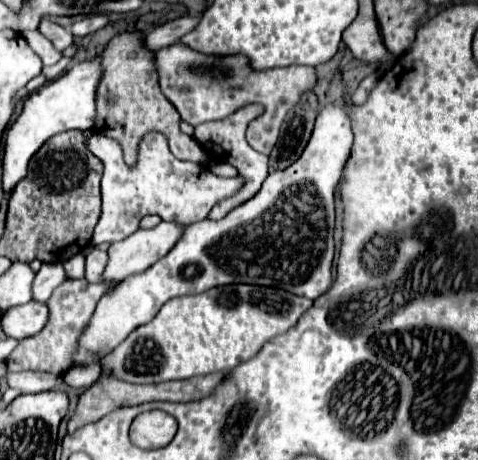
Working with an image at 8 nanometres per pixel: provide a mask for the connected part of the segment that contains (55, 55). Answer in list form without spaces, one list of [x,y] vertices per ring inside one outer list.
[[[24,31],[22,33],[28,41],[28,45],[36,51],[36,55],[42,59],[42,63],[46,67],[56,65],[62,59],[62,53],[52,45],[52,41],[48,41],[40,31]]]

